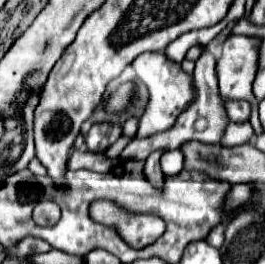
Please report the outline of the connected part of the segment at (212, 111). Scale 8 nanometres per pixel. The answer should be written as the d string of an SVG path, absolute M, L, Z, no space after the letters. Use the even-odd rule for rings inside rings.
M199 46L201 48L201 56L195 62L195 70L193 70L193 90L195 90L195 98L191 102L191 106L187 106L187 110L183 110L183 114L179 114L179 118L175 120L175 126L171 130L159 132L155 136L149 138L135 138L131 140L125 150L121 152L121 160L145 160L151 152L155 150L175 150L179 148L183 142L187 140L199 140L199 142L219 142L225 126L227 126L227 118L225 118L225 108L221 106L221 98L219 98L219 86L217 86L217 74L215 74L215 56L209 52L209 46Z

